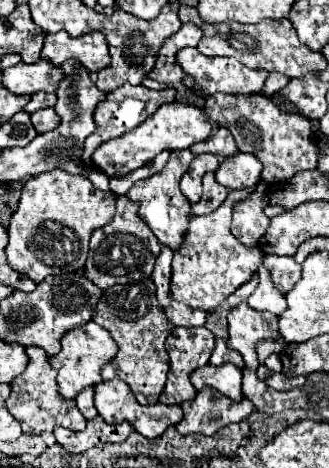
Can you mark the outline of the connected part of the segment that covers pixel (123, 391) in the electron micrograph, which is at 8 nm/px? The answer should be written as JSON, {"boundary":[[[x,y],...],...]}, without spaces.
{"boundary":[[[120,380],[100,382],[98,386],[94,386],[94,402],[96,402],[98,414],[106,422],[124,422],[126,420],[126,422],[130,422],[134,426],[136,432],[140,432],[142,436],[148,436],[148,438],[160,436],[168,426],[174,426],[182,418],[180,406],[166,406],[166,404],[160,404],[160,402],[150,404],[150,406],[138,404],[138,400],[134,398],[134,394],[128,390],[126,382],[120,382]]]}

